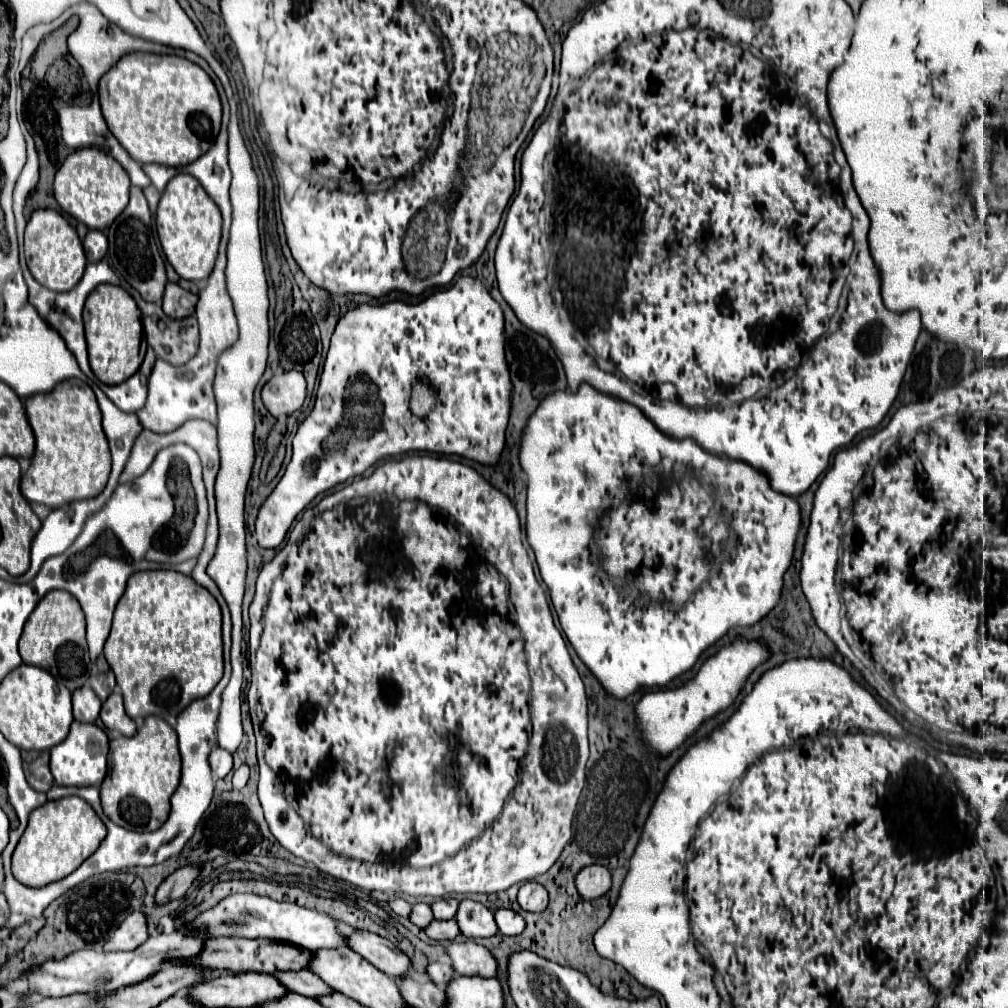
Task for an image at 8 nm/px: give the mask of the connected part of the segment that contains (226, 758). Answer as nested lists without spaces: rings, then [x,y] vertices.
[[[216,746],[212,752],[210,752],[210,768],[212,768],[212,774],[216,778],[224,778],[230,770],[232,770],[232,754],[220,746]]]

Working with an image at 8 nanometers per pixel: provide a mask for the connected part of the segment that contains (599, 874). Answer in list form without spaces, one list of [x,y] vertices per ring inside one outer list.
[[[590,864],[576,874],[576,890],[584,900],[594,900],[610,890],[610,872],[602,864]]]

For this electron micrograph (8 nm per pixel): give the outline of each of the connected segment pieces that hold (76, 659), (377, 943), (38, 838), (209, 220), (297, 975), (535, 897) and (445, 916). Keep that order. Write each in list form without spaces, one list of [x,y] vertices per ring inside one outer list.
[[[52,590],[38,602],[38,606],[34,608],[34,612],[30,614],[30,618],[28,618],[26,626],[24,626],[24,632],[20,636],[22,662],[44,668],[60,684],[64,684],[70,692],[80,688],[80,686],[86,686],[86,682],[88,682],[88,646],[86,646],[84,634],[86,634],[86,620],[84,620],[84,612],[82,612],[80,604],[78,604],[78,600],[66,590]]]
[[[354,930],[352,934],[346,934],[346,940],[354,952],[358,952],[362,958],[392,978],[400,978],[410,968],[408,956],[400,952],[390,940],[374,932]]]
[[[78,796],[48,800],[28,818],[28,828],[12,854],[12,874],[26,886],[46,886],[74,872],[90,854],[96,852],[106,836],[106,826],[92,806]]]
[[[176,174],[168,182],[158,202],[156,230],[168,262],[184,280],[198,282],[210,276],[218,254],[220,228],[222,228],[220,210],[212,202],[212,198],[204,192],[200,182],[190,174]]]
[[[310,970],[304,972],[278,972],[276,980],[280,980],[280,984],[284,984],[284,988],[288,988],[288,992],[296,992],[308,998],[316,998],[322,994],[330,994],[332,990]]]
[[[526,882],[518,892],[518,904],[526,912],[542,912],[548,906],[548,892],[538,882]]]
[[[442,898],[442,900],[432,902],[432,904],[430,904],[430,908],[432,908],[434,918],[438,918],[438,920],[450,920],[450,918],[454,918],[454,914],[456,914],[458,900],[454,900],[454,898],[444,900],[444,898]]]

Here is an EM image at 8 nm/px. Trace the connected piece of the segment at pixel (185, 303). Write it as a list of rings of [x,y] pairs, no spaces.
[[[168,282],[164,296],[162,296],[162,310],[172,318],[184,318],[194,312],[194,296],[184,292],[178,284]]]

